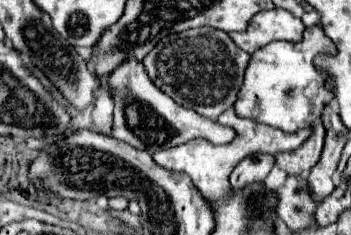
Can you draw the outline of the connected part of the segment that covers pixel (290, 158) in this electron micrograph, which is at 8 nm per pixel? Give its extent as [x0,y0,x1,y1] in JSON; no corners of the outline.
[274,120,324,176]

